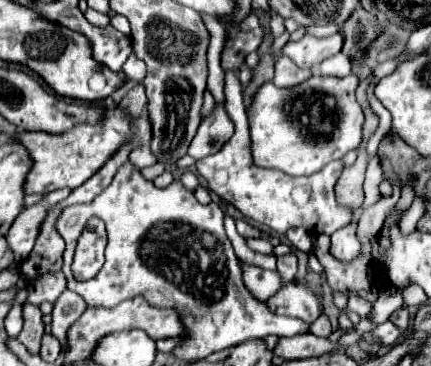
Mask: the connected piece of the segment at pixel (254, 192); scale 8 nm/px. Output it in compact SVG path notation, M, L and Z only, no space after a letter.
M227 70L225 72L225 85L224 95L226 95L226 111L230 115L230 119L234 121L234 135L232 139L214 155L210 157L204 157L196 163L198 167L198 173L204 177L204 181L208 183L208 187L220 197L224 199L226 203L232 203L242 215L258 221L258 223L264 223L268 225L270 229L274 229L276 233L286 233L288 229L292 227L304 227L306 231L310 231L312 235L332 235L334 231L338 231L340 227L346 227L350 221L352 221L352 215L354 215L354 209L348 209L344 205L338 203L336 199L336 193L334 193L334 185L344 169L344 163L340 159L328 163L322 171L314 173L314 175L308 175L308 177L290 177L282 171L276 171L276 169L264 169L264 167L258 167L254 165L252 161L252 151L250 151L250 131L248 131L248 117L246 117L246 111L244 111L244 105L242 105L242 87L238 77L238 73L233 70Z

